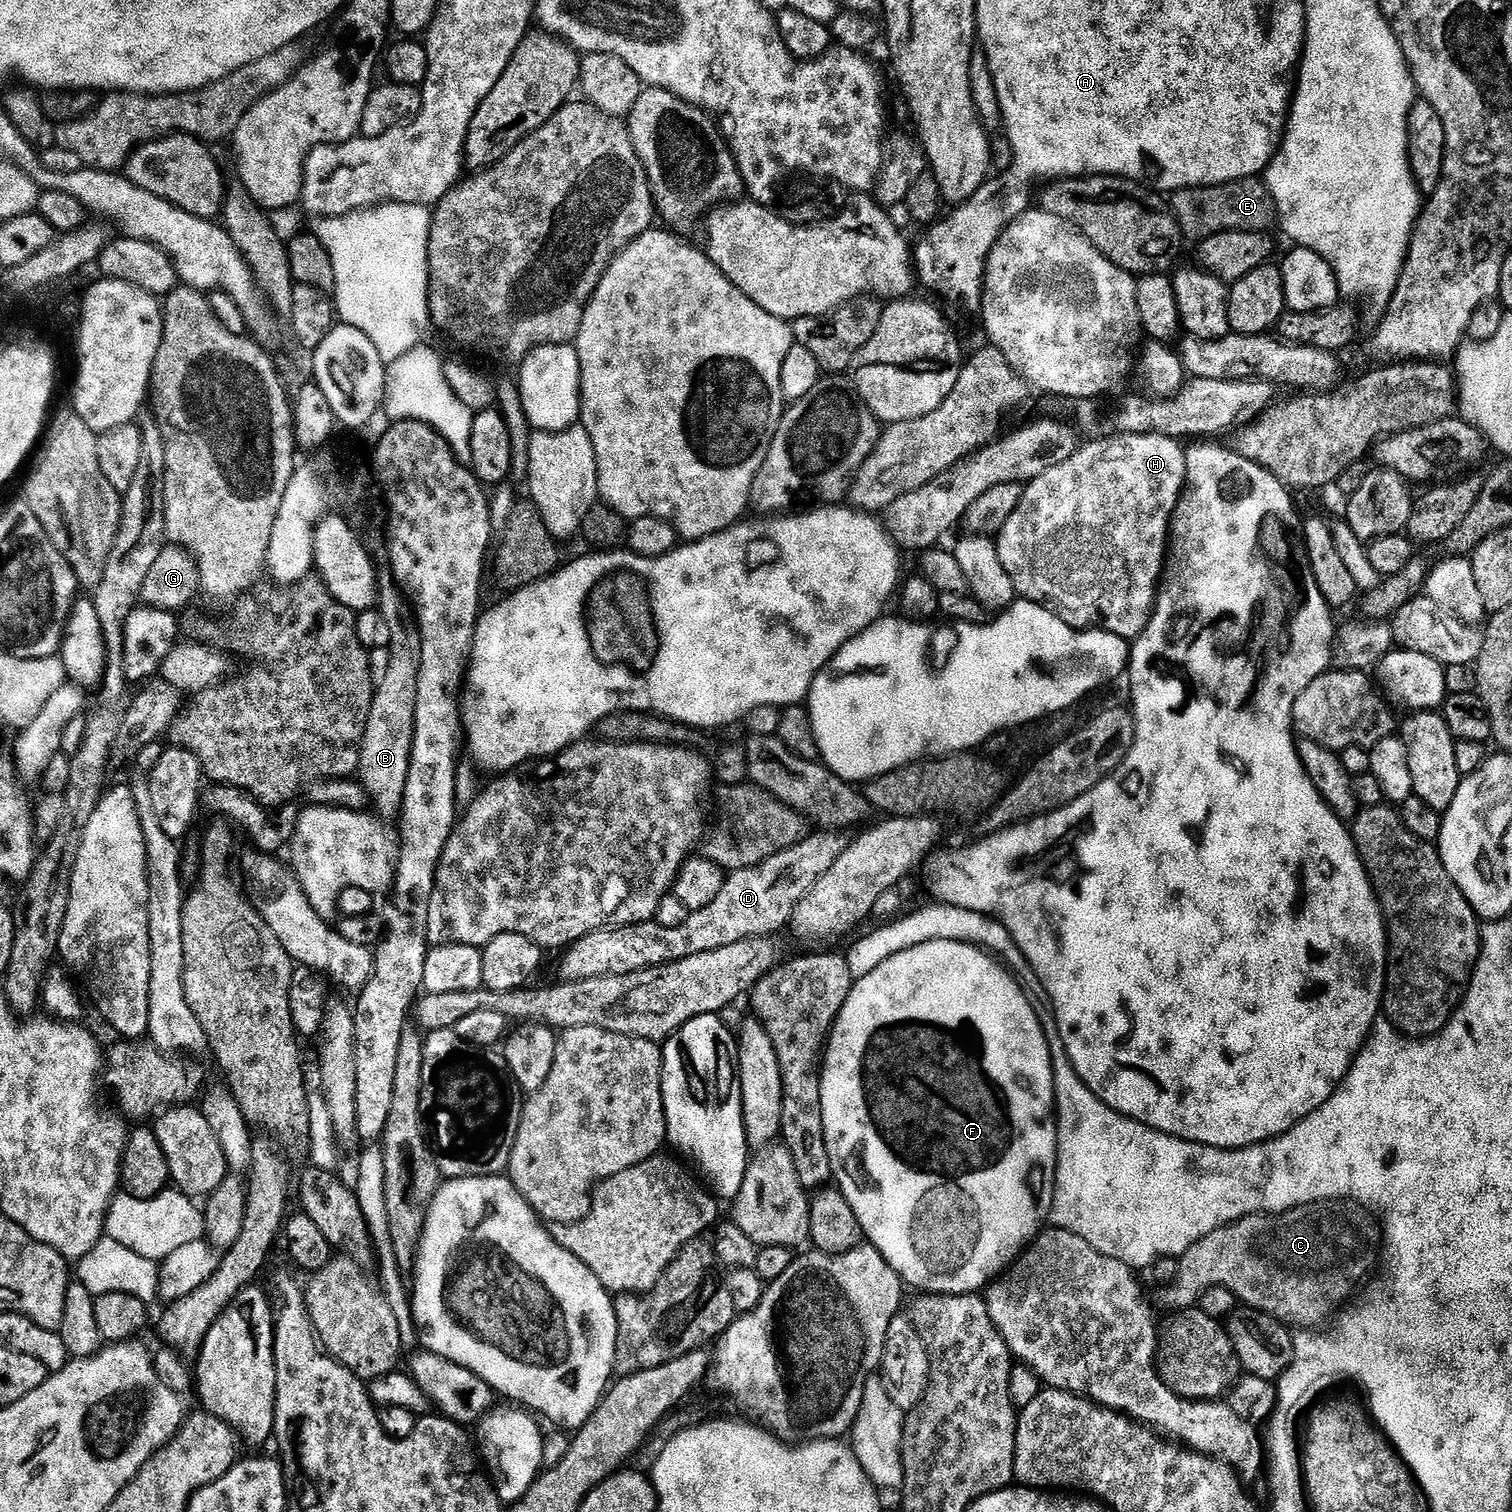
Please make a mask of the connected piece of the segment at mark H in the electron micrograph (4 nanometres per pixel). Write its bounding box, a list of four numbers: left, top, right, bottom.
[995,432,1188,642]

